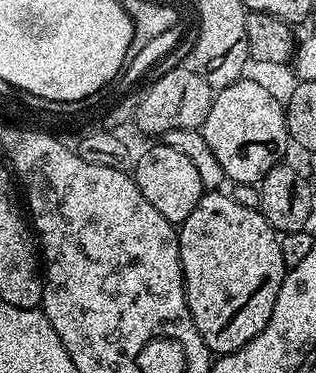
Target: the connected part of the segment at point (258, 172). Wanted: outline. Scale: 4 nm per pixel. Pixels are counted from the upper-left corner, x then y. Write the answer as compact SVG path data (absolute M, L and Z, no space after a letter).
M239 79L214 94L212 111L204 119L201 132L216 155L223 174L239 185L258 185L272 171L283 164L286 145L291 144L290 132L286 129L286 110L281 100L277 101L258 81Z

